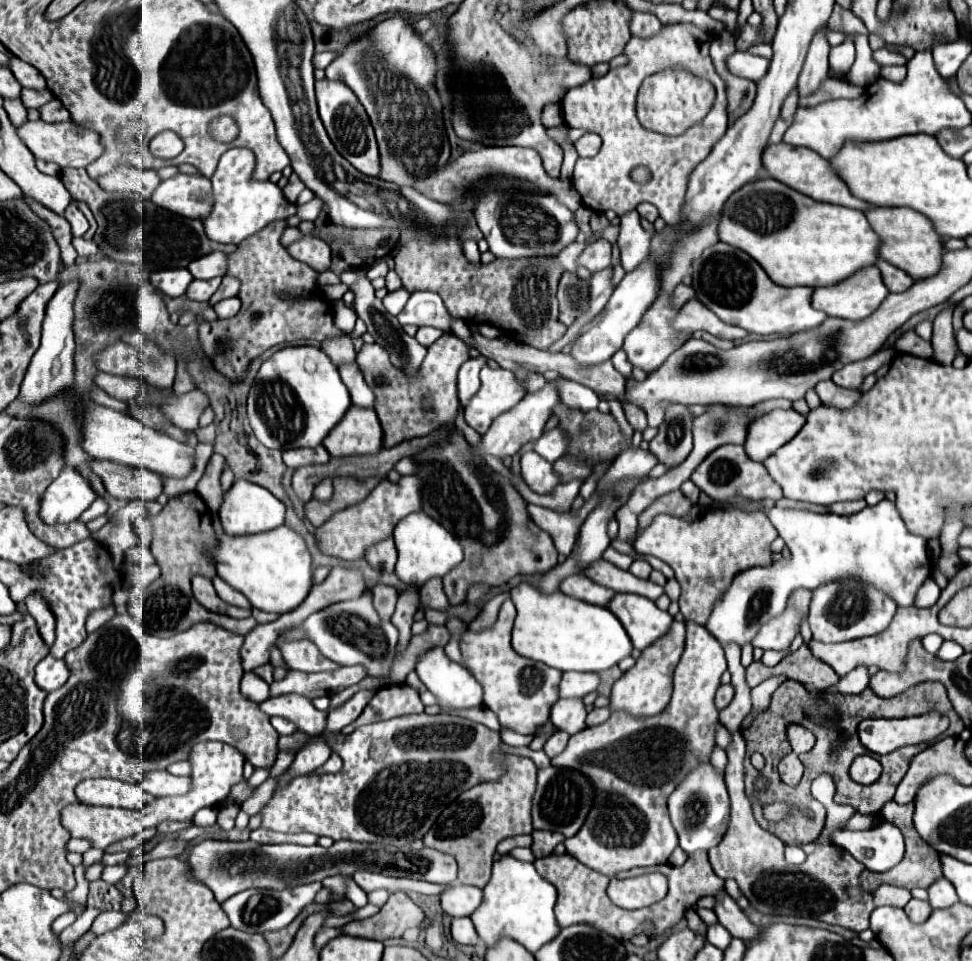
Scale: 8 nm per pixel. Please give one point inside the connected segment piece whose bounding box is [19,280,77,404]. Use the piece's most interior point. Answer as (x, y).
(51, 370)

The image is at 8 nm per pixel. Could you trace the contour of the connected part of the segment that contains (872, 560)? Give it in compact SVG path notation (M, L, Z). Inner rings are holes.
M881 500L877 506L867 506L861 512L855 512L851 516L837 516L837 514L815 514L807 510L789 510L789 508L771 508L763 510L773 526L777 528L779 536L785 540L791 556L781 558L775 564L767 568L749 568L733 578L733 584L723 594L723 598L715 604L713 614L709 616L709 622L705 628L721 642L737 642L739 646L751 642L751 638L757 634L757 630L771 618L779 616L785 608L787 596L797 588L809 588L815 590L821 584L831 584L833 580L859 580L863 584L869 584L871 588L877 588L879 592L885 592L891 596L897 606L913 606L917 590L925 584L925 580L931 576L931 558L927 554L927 540L923 536L911 534L905 528L905 522L901 520L895 502Z

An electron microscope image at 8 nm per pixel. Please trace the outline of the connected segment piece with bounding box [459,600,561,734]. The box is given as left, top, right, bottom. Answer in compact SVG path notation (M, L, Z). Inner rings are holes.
M505 600L495 624L485 630L463 632L459 646L463 654L463 666L481 682L485 690L485 706L499 718L501 728L515 730L519 734L535 734L539 726L549 720L549 710L557 702L557 688L561 672L545 666L543 662L519 656L511 646L511 628L515 620L515 604Z

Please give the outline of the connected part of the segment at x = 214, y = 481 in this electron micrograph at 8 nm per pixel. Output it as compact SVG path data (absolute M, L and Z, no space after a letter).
M213 454L207 468L205 468L203 478L199 480L199 484L195 488L195 492L205 500L205 504L213 512L217 512L221 506L221 484L219 484L219 480L221 480L221 472L225 470L225 466L227 466L225 456Z

